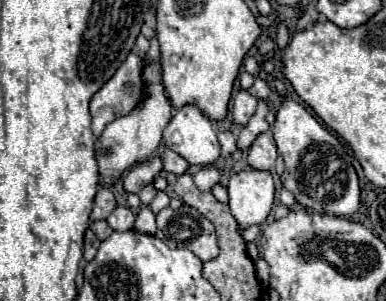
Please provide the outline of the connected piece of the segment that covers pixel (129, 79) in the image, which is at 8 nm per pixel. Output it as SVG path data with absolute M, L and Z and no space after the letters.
M130 53L126 61L118 67L114 77L92 97L90 115L92 131L96 137L102 135L104 127L138 107L146 97L146 85L142 81L144 59L136 53Z

